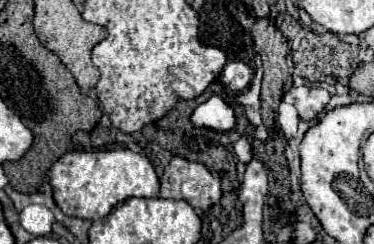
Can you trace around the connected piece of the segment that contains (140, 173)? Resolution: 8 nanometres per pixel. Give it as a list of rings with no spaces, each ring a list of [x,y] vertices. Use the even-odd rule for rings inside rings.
[[[127,148],[99,152],[65,152],[47,170],[45,180],[53,188],[53,200],[65,216],[101,220],[111,208],[127,198],[155,198],[159,194],[159,178],[151,162]]]

